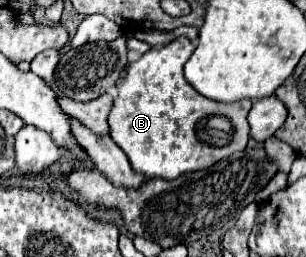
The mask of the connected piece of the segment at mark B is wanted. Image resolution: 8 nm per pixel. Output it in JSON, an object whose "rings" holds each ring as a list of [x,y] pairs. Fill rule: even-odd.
{"rings":[[[180,36],[172,40],[170,44],[162,46],[160,50],[150,48],[146,54],[142,54],[140,60],[126,66],[126,74],[122,82],[118,84],[118,96],[112,102],[112,110],[108,116],[110,126],[110,138],[124,150],[128,156],[132,168],[136,172],[142,172],[146,178],[178,178],[180,174],[188,170],[204,170],[222,158],[228,158],[234,152],[242,152],[250,138],[250,126],[248,126],[248,112],[252,108],[252,102],[248,98],[242,98],[238,102],[216,102],[202,94],[198,94],[184,78],[184,62],[190,58],[194,50],[194,42],[190,42],[186,36]]]}

